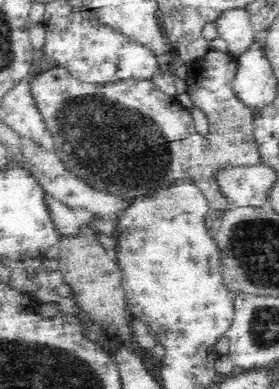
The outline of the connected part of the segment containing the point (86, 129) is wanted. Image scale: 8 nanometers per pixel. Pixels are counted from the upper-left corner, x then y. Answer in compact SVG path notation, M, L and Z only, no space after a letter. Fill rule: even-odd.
M210 48L204 56L196 60L191 72L186 92L193 104L198 105L208 115L209 128L206 133L196 130L191 110L178 100L177 95L170 95L158 89L151 80L130 79L115 83L94 83L80 80L68 69L55 66L32 78L30 83L45 126L52 132L56 156L66 163L72 172L82 172L76 176L90 180L90 184L98 184L98 188L114 188L114 192L126 193L134 198L164 188L176 177L190 176L194 177L194 182L202 188L202 193L209 200L209 207L222 210L230 205L220 189L218 174L226 168L262 163L260 145L254 136L250 105L246 105L234 91L237 57Z

